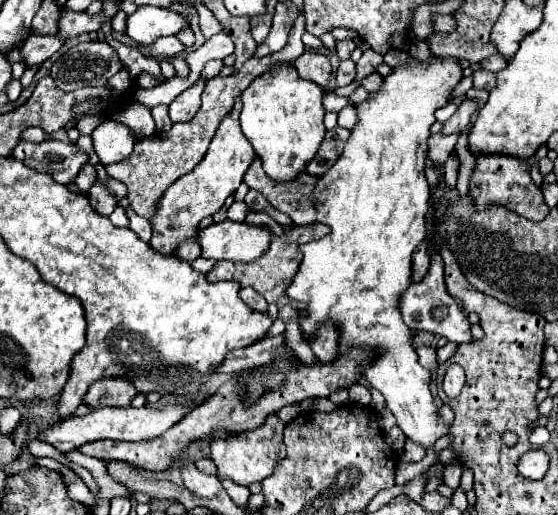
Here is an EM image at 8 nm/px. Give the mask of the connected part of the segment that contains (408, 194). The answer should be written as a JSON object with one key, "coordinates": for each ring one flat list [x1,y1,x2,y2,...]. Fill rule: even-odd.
{"coordinates":[[432,57,428,63,420,63,416,59,412,59,408,65,404,67,396,67,386,79,384,79,384,89,380,89,380,93,372,93,370,99,366,99,364,103,360,103,356,107,358,111,358,123,356,127,352,129,352,135,350,139,346,141,346,147,344,147,344,153,340,155,340,159,336,161,336,165,324,173,316,185,316,207,318,207,318,221,328,225,330,227,330,233,322,239,322,241,310,241,306,245,300,245,300,251,304,255,302,263,300,263,300,269,296,271,296,275,292,277,290,285,286,287,286,293,290,299,300,299,306,303,304,307,304,315,300,317,300,329,302,329,302,335,304,339,310,339,324,323,334,323,336,329,338,329,338,351,344,353,352,347,360,347,364,351,372,351,374,357,372,361,368,363,362,363,360,369,362,369,362,375,368,379,368,383,372,387,376,387,384,399,386,399,386,407,394,413,396,421,398,421,398,427,410,437,414,439,416,443,422,443,424,447,430,447,434,445,434,441,442,435,448,433,448,427,450,425,444,425,442,421,438,421,436,417,436,405,434,405,434,399,430,395,430,373,428,369,424,369,420,363,418,363,418,355,412,347,412,337,414,337,414,331,404,323,402,319,402,313,400,313,400,297,402,293,410,287,412,283,412,253,416,249,418,243,424,241,424,233,426,233,426,213,428,213,428,181,426,181,426,175,424,175,424,169,426,169,426,151,428,151,428,137,430,137,430,125,436,121,434,119,434,111,444,107,448,103,448,97,450,97,450,91,458,85,458,81,462,79,462,67,458,65,458,59,452,59,452,57,446,57,446,59,436,59]]}

